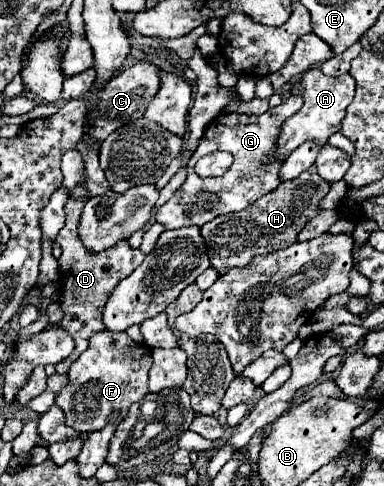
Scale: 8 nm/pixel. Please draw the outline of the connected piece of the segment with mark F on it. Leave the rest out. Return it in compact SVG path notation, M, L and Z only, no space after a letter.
M97 332L91 336L89 348L73 362L69 370L69 384L59 392L55 404L63 410L65 414L65 424L75 428L77 432L91 432L91 430L101 430L103 424L111 422L111 414L119 414L119 422L127 416L129 408L133 402L143 400L149 394L147 388L147 374L151 368L151 350L145 344L133 342L127 332Z

